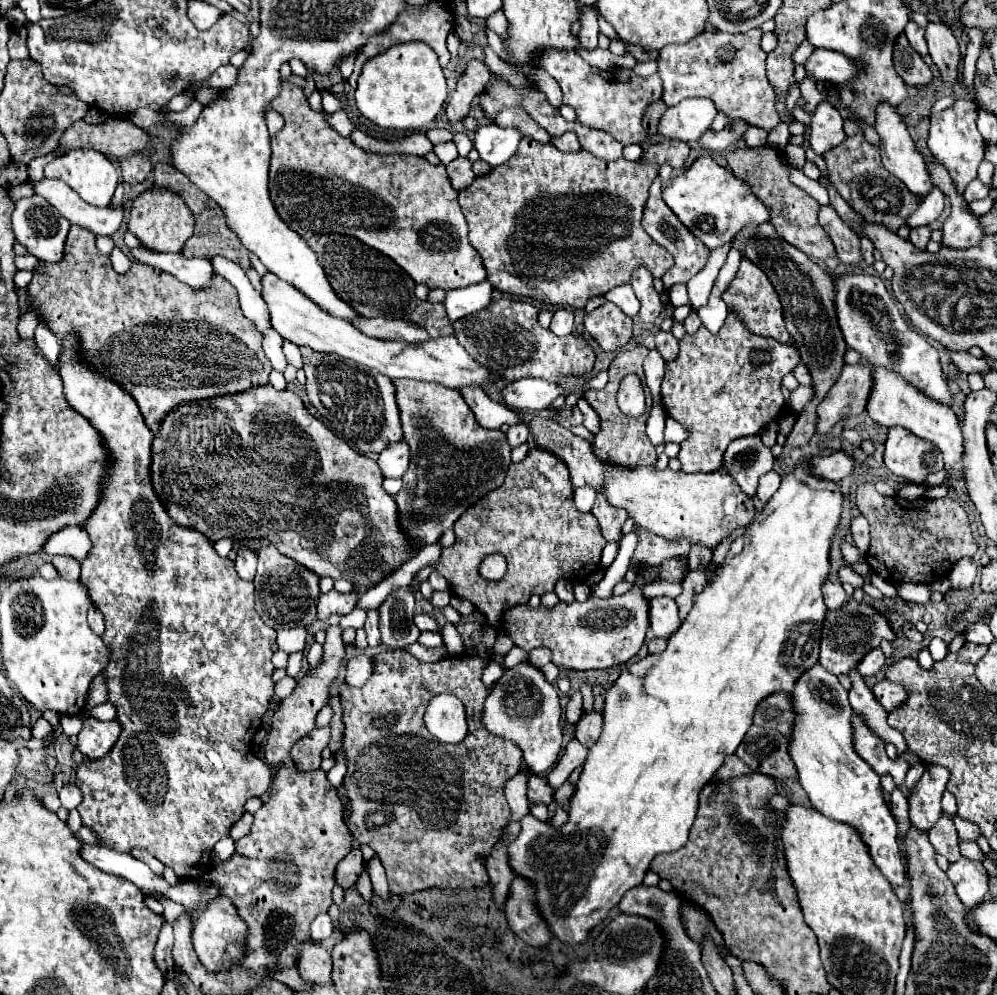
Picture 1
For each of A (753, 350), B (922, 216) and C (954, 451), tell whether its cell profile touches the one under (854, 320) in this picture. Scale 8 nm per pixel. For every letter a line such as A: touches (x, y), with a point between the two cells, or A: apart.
A: apart
B: apart
C: touches (908, 382)

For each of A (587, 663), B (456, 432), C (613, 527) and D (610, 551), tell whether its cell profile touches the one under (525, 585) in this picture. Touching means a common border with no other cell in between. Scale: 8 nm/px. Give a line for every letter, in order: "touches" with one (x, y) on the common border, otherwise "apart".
A: touches (508, 608)
B: touches (484, 496)
C: touches (599, 526)
D: touches (600, 555)

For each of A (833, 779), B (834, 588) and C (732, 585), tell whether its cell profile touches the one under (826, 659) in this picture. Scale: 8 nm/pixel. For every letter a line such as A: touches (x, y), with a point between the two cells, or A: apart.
A: touches (827, 669)
B: touches (840, 606)
C: touches (821, 634)

